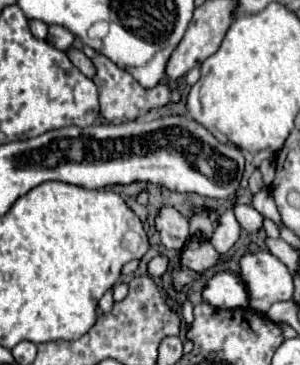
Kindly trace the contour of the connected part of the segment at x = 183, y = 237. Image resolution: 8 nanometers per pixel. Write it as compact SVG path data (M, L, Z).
M163 208L161 214L157 216L155 222L159 234L161 234L161 242L167 250L183 250L187 246L187 242L191 240L189 236L189 222L185 216L181 216L175 208Z

